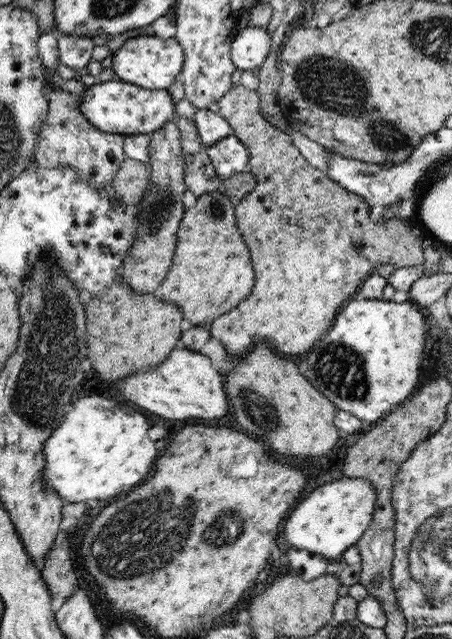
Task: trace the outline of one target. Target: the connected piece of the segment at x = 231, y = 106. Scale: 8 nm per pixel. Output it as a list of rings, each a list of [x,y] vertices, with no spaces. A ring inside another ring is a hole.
[[[233,85],[219,99],[218,106],[218,114],[229,122],[233,134],[250,150],[248,169],[256,179],[256,186],[251,193],[236,201],[235,206],[239,207],[239,227],[243,227],[247,247],[251,247],[251,263],[255,263],[255,271],[259,271],[259,283],[255,283],[255,295],[251,295],[243,307],[235,307],[235,311],[214,319],[209,329],[210,337],[217,339],[232,358],[247,353],[261,341],[270,341],[272,347],[283,355],[305,353],[323,333],[327,333],[339,305],[347,301],[349,295],[385,263],[385,259],[395,257],[399,267],[423,265],[423,231],[409,227],[400,217],[380,219],[381,223],[373,225],[367,200],[311,164],[294,143],[293,136],[276,128],[262,115],[258,90]]]

